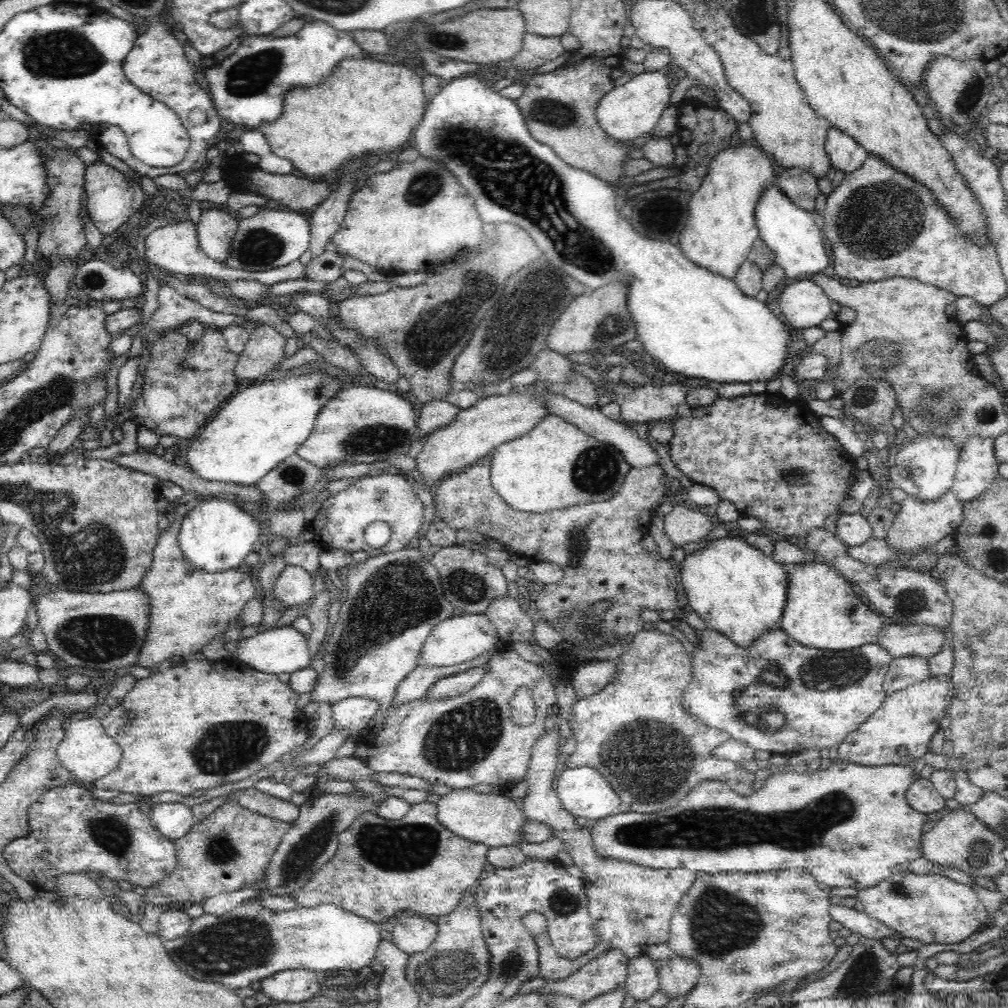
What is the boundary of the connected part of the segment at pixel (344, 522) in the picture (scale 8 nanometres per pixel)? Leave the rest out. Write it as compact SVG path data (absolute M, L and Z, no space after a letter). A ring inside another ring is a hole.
M392 472L392 474L381 474L375 477L362 476L361 479L349 485L346 490L338 492L336 496L328 496L328 499L321 504L309 527L315 535L313 542L321 548L338 548L340 550L347 550L348 552L364 550L369 557L373 557L389 552L396 552L415 545L422 520L424 520L424 506L420 498L415 494L413 485L405 479L402 473ZM376 521L386 522L391 530L391 537L382 548L372 548L372 546L366 543L366 539L364 539L364 529Z

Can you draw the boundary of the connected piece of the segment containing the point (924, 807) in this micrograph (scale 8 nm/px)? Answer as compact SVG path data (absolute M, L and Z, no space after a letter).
M917 776L908 787L906 800L910 807L920 814L930 814L944 808L945 798L936 791L930 778Z

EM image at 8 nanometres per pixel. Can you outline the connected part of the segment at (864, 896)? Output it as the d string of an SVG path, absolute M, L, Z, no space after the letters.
M907 871L905 874L894 872L870 888L857 892L856 900L860 900L863 911L870 917L879 920L888 928L899 932L903 938L920 940L922 944L952 944L966 940L970 934L985 928L988 918L986 907L980 902L970 885L958 883L940 874L928 873L918 875Z

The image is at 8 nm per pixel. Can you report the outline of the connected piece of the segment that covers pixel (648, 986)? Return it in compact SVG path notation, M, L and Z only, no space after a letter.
M648 955L631 958L628 962L627 993L635 1000L646 1000L659 990L659 970Z

